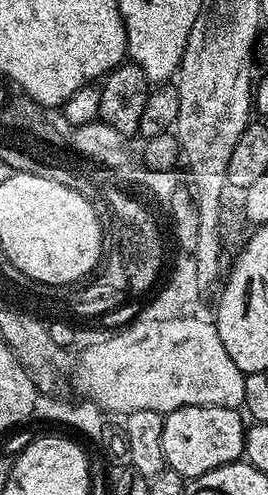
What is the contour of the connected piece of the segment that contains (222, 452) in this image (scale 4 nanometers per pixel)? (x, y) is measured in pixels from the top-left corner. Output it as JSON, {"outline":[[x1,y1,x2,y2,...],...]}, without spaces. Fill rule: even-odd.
{"outline":[[184,406,165,413,162,441,167,469,184,478,193,478,241,461,246,450,247,429,241,415,239,409,224,406]]}

